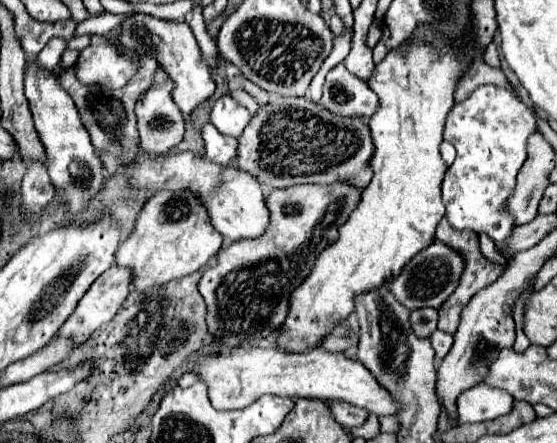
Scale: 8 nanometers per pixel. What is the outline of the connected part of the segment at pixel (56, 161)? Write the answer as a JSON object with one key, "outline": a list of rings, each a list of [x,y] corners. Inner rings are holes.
{"outline":[[[31,59],[25,71],[25,97],[29,99],[29,109],[33,113],[37,133],[41,135],[45,153],[49,155],[47,169],[53,185],[63,187],[63,193],[67,195],[67,207],[73,213],[87,209],[89,199],[101,191],[105,179],[101,175],[101,159],[91,145],[89,133],[79,119],[71,95],[65,93],[53,71],[37,65],[35,59]]]}

